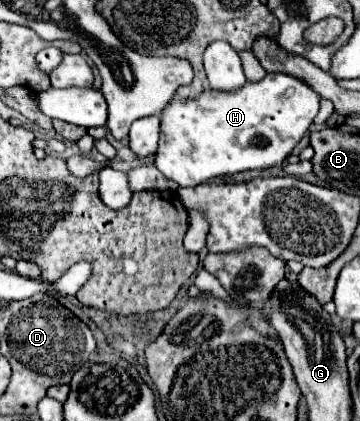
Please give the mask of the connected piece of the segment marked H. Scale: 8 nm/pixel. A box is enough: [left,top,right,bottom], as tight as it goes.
[156,73,320,187]

